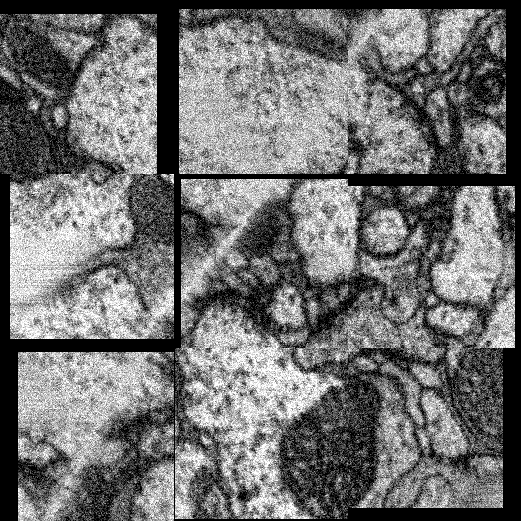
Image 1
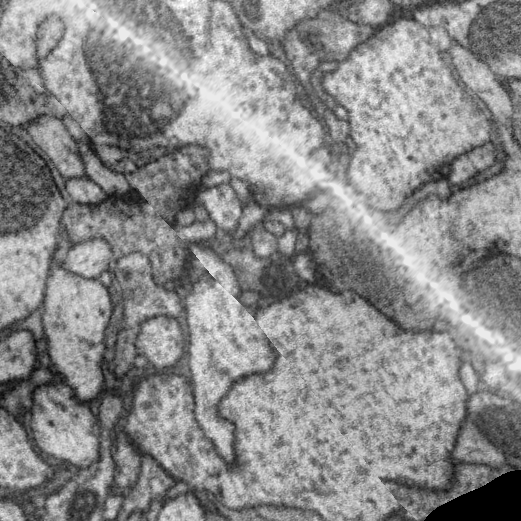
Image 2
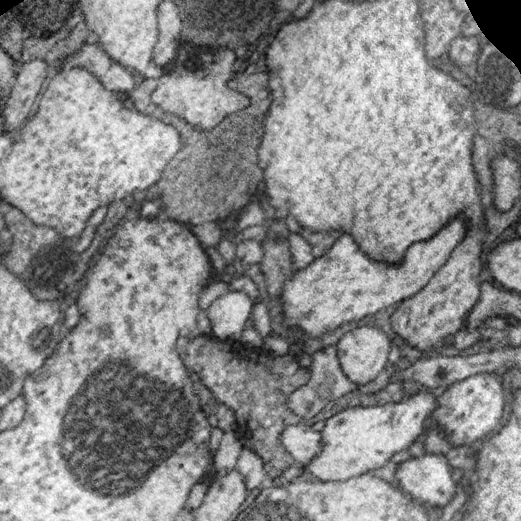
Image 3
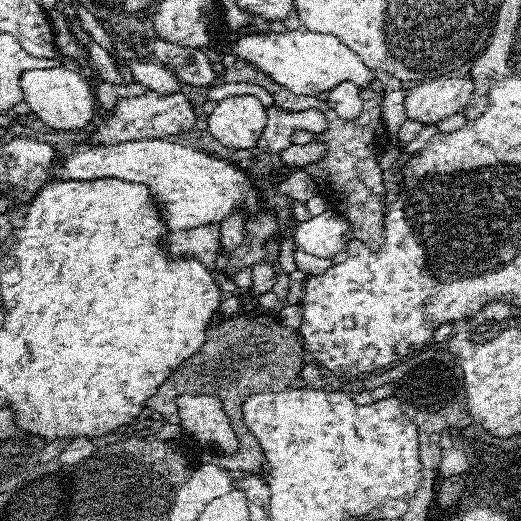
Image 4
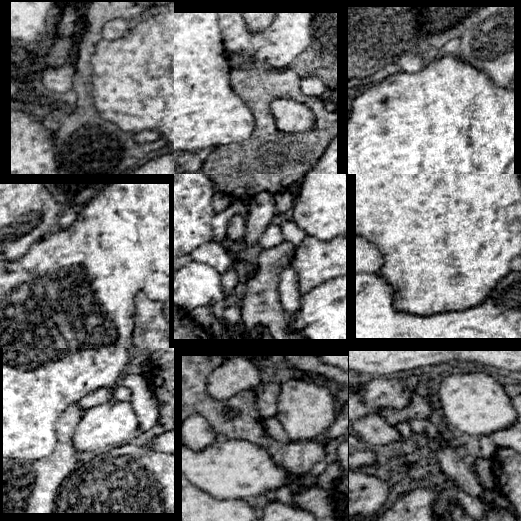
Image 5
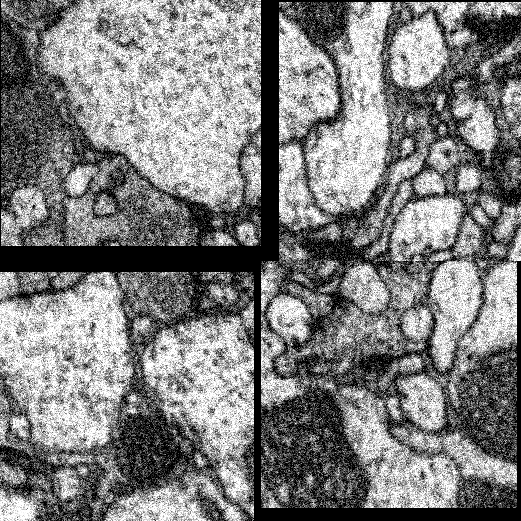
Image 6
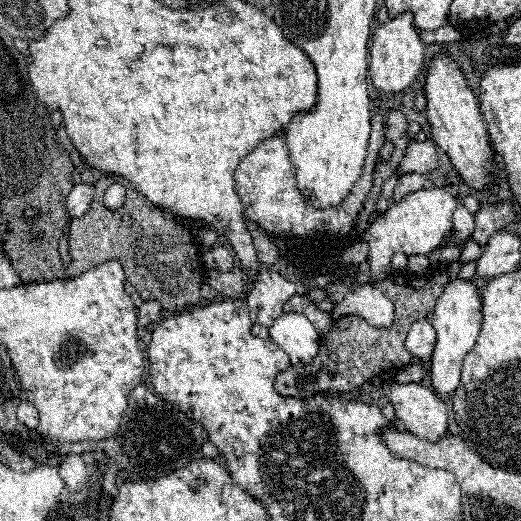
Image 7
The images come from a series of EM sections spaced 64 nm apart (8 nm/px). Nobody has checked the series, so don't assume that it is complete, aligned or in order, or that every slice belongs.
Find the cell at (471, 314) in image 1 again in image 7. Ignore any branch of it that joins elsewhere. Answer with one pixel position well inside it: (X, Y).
(421, 341)

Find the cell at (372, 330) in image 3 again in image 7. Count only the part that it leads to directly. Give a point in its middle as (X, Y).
(416, 226)

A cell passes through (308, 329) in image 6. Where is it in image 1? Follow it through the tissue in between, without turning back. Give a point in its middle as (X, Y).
(287, 310)

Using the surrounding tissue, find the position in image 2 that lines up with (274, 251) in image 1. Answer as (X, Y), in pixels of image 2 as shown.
(255, 261)

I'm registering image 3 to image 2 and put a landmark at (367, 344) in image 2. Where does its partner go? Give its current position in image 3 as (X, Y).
(305, 122)

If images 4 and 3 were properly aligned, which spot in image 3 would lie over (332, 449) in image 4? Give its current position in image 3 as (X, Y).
(88, 157)

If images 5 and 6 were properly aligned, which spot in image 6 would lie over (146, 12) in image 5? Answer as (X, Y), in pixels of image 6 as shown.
(2, 394)

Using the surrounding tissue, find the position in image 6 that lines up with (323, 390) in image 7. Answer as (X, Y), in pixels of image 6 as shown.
(319, 376)

